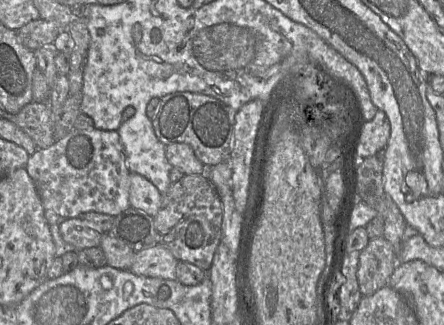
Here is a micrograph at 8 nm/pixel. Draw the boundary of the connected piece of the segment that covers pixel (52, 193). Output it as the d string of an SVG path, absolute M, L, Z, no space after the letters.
M97 128L73 129L62 139L30 155L26 170L35 183L45 210L52 210L64 219L79 217L86 212L99 212L117 216L130 207L130 171L120 136L116 131Z

